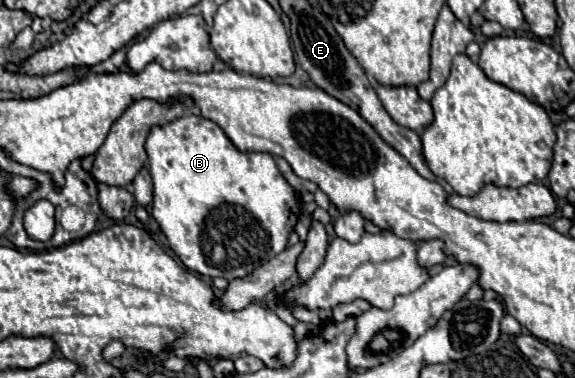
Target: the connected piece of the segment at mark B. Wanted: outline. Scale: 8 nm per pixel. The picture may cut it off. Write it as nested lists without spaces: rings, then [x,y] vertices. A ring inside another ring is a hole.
[[[186,114],[186,116],[180,116],[164,126],[154,126],[146,138],[146,152],[148,152],[148,170],[150,170],[150,176],[152,176],[152,182],[154,182],[154,202],[152,202],[152,216],[154,220],[158,222],[160,230],[164,232],[164,236],[168,238],[168,244],[170,248],[174,250],[174,254],[182,260],[182,264],[192,270],[192,272],[198,272],[202,276],[222,276],[226,280],[234,280],[234,278],[244,278],[248,276],[252,270],[260,268],[264,262],[268,262],[270,258],[274,258],[276,254],[280,254],[286,246],[288,246],[288,236],[290,232],[294,230],[294,224],[300,216],[300,198],[298,194],[294,192],[294,188],[284,180],[282,172],[278,170],[274,158],[268,154],[268,152],[240,152],[232,142],[230,138],[224,134],[224,130],[212,122],[212,120],[206,120],[202,116],[196,116],[196,114]]]

